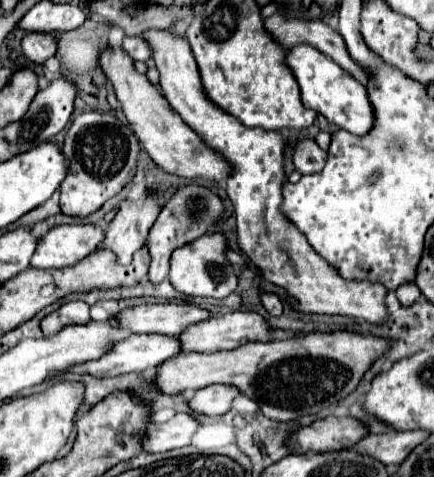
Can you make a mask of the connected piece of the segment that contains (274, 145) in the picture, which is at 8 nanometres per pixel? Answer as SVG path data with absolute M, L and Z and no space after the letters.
M149 29L143 33L143 39L149 43L151 57L161 75L159 83L169 105L207 145L211 145L211 149L219 151L233 165L233 175L225 181L225 189L235 207L237 245L243 255L261 271L263 279L283 287L289 297L297 301L297 305L291 305L291 309L297 313L345 315L371 325L383 325L389 317L385 307L387 289L381 283L347 283L347 279L339 279L339 273L331 271L331 267L327 267L327 263L323 263L323 259L311 251L305 235L299 235L299 231L295 231L295 227L283 219L279 203L283 199L281 185L285 181L285 137L279 131L247 131L247 127L235 123L231 115L219 111L219 107L209 101L203 95L199 69L185 37L173 35L171 31Z

